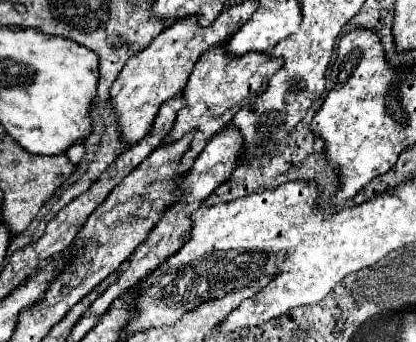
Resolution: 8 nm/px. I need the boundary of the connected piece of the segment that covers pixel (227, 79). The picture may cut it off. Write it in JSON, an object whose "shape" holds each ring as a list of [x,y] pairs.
{"shape":[[[214,46],[198,58],[198,62],[194,64],[194,70],[186,82],[186,88],[182,90],[182,98],[186,104],[178,112],[174,128],[162,142],[162,144],[170,144],[174,140],[180,140],[188,132],[194,132],[194,138],[192,138],[186,154],[182,156],[180,174],[190,170],[194,158],[204,150],[208,140],[214,134],[218,134],[222,128],[226,128],[228,122],[232,120],[232,116],[242,106],[246,106],[246,102],[250,102],[250,98],[256,98],[254,94],[258,94],[262,90],[264,78],[268,82],[270,76],[276,70],[280,70],[280,66],[282,66],[282,58],[268,58],[266,54],[246,54],[244,58],[228,58],[224,52],[224,46]]]}

